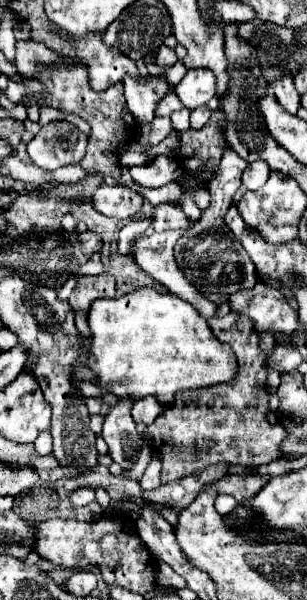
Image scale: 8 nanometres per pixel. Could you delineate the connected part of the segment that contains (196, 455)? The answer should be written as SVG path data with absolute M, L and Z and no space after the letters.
M230 312L226 316L216 316L216 320L208 320L214 336L218 340L230 340L230 346L238 358L238 374L232 384L218 384L216 388L200 388L200 392L182 392L176 396L176 404L166 408L154 424L144 430L143 436L150 441L156 456L162 460L162 484L178 480L182 476L190 476L198 470L204 470L210 464L230 462L240 466L258 466L268 464L272 460L280 460L284 456L282 444L286 440L286 430L282 426L272 426L266 420L270 412L268 406L268 390L266 390L266 356L258 346L258 334L248 316Z

